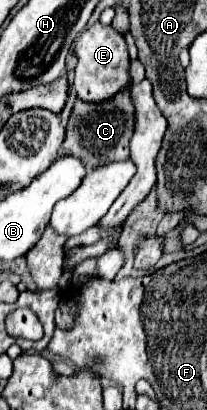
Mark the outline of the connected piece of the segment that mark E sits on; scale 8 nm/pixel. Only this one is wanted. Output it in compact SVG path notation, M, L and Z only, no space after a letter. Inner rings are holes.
M96 21L90 25L74 43L74 53L78 57L76 69L74 69L74 93L84 97L86 101L102 101L112 97L112 93L118 93L118 89L126 87L130 83L128 77L128 49L124 35L116 31L112 25L102 25Z

